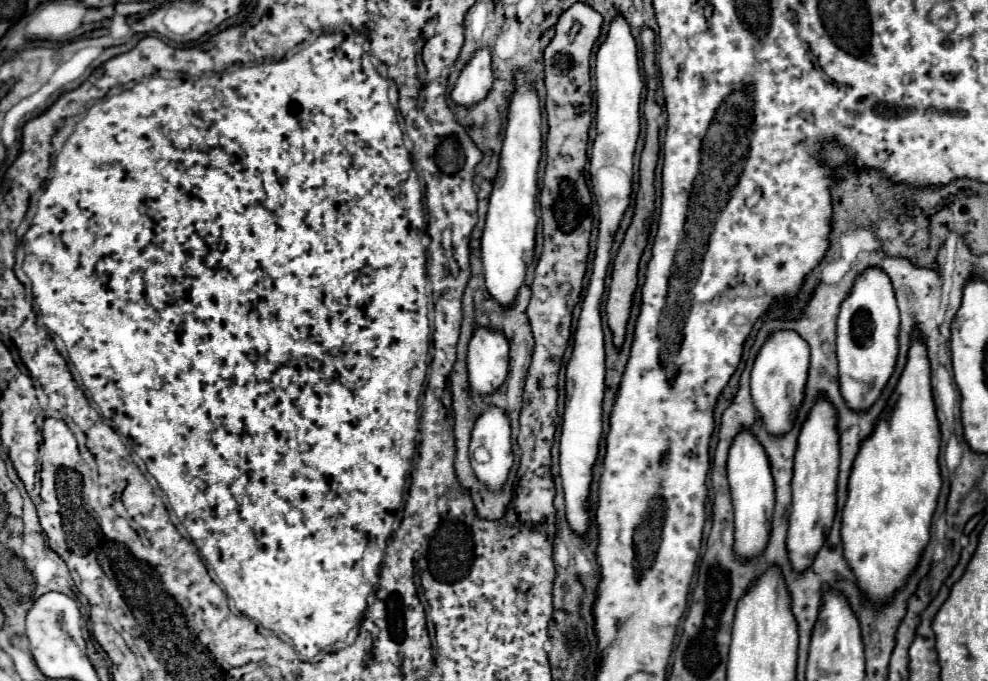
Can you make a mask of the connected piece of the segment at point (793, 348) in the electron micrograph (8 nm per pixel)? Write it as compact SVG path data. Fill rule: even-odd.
M793 330L773 332L759 350L751 370L751 396L765 424L765 430L771 436L785 436L785 432L793 428L797 408L801 408L801 400L805 396L807 372L809 372L809 344L805 344L805 340Z

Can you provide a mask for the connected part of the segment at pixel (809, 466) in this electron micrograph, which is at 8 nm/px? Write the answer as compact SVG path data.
M819 398L799 434L793 474L793 504L787 532L787 556L795 572L805 572L805 568L813 564L815 554L821 550L821 544L825 544L825 538L833 524L839 472L839 436L835 430L835 422L835 408L825 398Z

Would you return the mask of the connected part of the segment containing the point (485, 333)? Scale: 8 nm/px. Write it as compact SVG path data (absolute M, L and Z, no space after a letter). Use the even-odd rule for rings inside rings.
M477 328L467 352L469 390L473 396L489 396L501 388L509 372L509 342L501 332Z

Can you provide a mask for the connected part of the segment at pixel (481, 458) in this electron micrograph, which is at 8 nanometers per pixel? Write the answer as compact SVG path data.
M487 408L481 418L475 422L473 434L471 434L471 446L469 446L469 456L471 456L471 466L475 476L479 478L479 482L483 486L487 486L491 492L501 492L509 470L513 466L513 450L511 450L511 428L509 428L509 420L507 414L501 408Z

